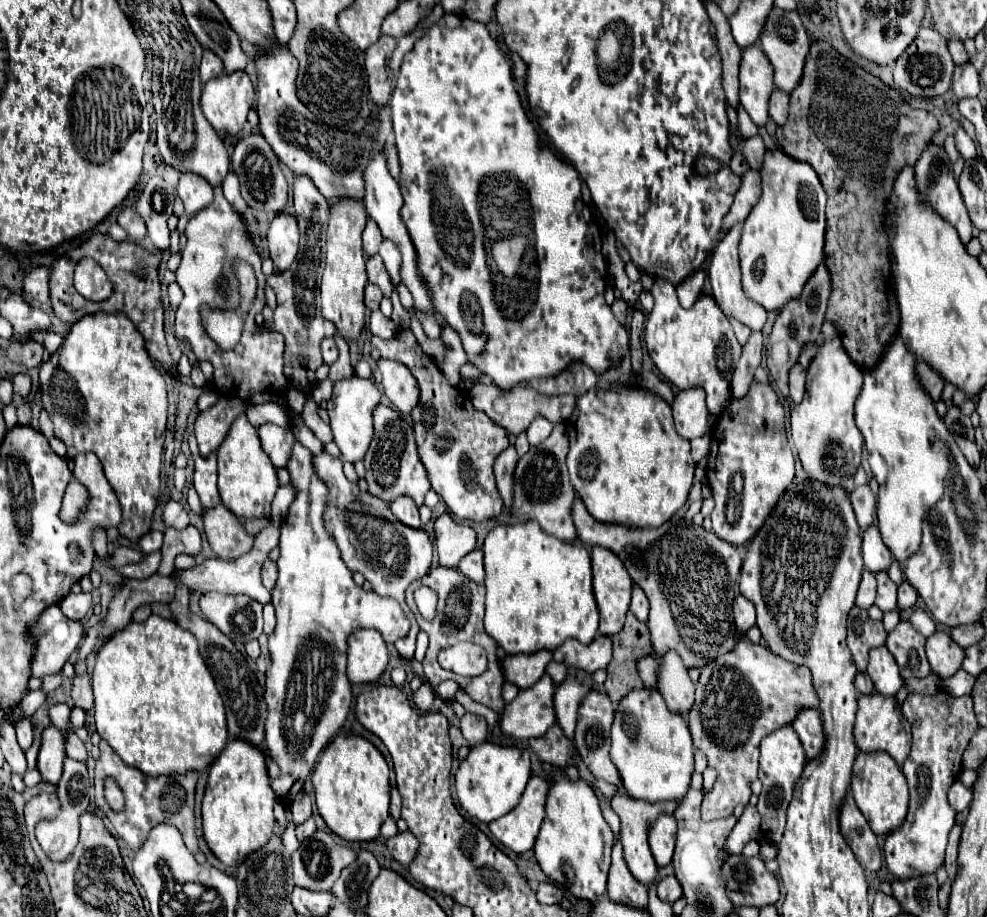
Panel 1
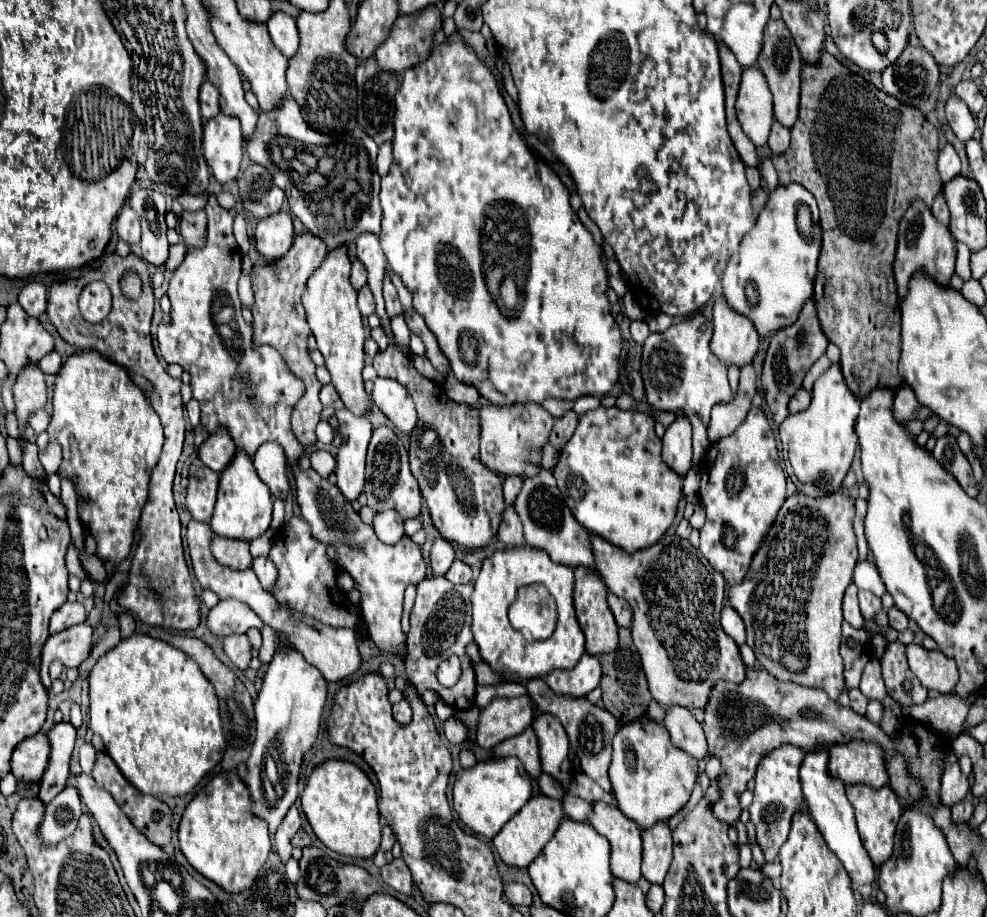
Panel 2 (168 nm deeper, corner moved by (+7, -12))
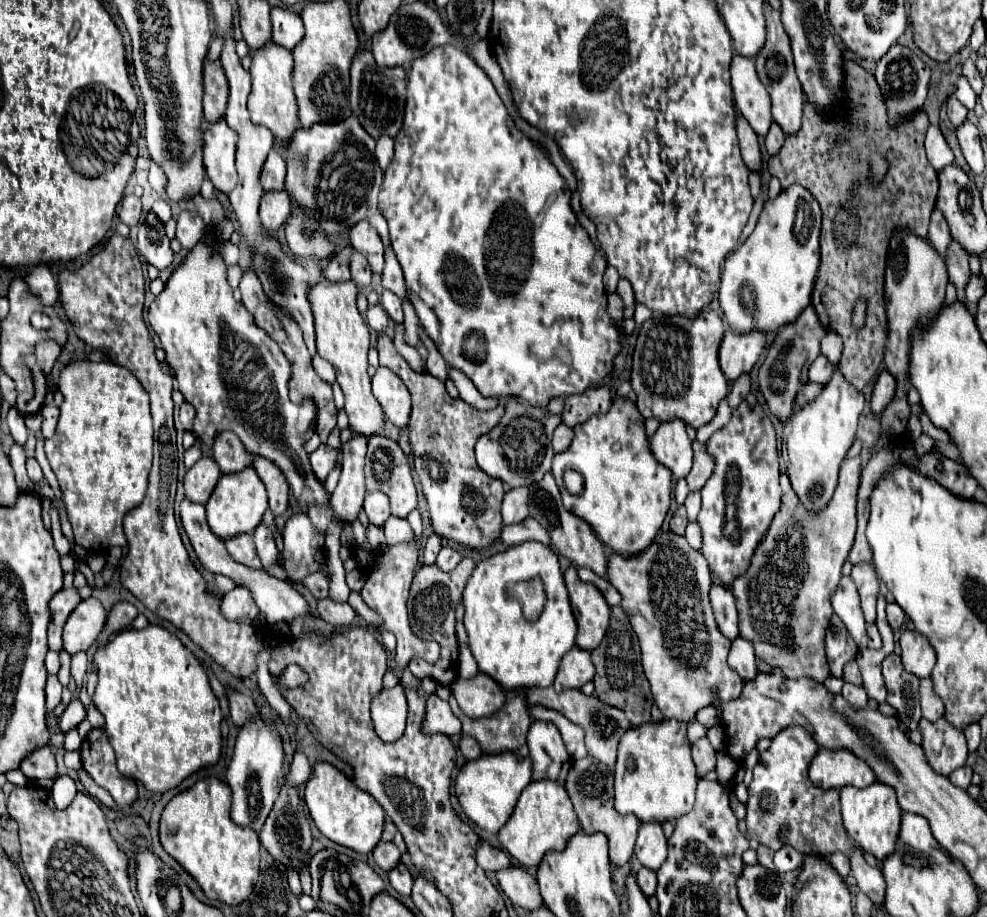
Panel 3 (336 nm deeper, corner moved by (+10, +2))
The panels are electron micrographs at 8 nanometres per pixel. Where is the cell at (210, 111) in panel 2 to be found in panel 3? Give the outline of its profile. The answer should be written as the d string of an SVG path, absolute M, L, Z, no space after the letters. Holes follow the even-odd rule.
M219 62L205 64L205 98L203 98L203 112L207 122L215 122L225 114L227 106L227 78Z

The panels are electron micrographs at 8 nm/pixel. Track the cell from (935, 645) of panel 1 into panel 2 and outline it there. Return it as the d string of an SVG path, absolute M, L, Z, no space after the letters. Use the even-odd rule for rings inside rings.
M908 644L906 658L910 670L928 690L948 694L952 692L952 686L956 686L958 680L956 662L944 656L940 650L924 650L920 644Z

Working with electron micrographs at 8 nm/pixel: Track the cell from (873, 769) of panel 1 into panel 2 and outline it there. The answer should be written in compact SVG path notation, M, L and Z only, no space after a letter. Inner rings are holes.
M864 784L846 788L846 796L854 808L854 818L856 818L856 828L858 828L860 840L862 840L868 856L872 858L874 866L880 866L882 862L886 862L892 856L894 832L896 832L898 818L902 814L900 800L888 786L884 786L880 790L872 790L872 788L864 788Z

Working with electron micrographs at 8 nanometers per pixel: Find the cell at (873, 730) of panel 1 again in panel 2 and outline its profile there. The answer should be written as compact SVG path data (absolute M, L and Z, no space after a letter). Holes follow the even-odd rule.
M858 740L848 744L838 744L828 750L828 774L832 778L840 778L844 784L866 784L870 788L882 788L888 784L882 750L874 744L858 742Z

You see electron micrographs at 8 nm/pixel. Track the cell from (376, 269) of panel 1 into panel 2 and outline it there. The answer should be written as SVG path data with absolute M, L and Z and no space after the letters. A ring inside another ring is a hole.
M354 260L352 262L350 284L354 286L354 290L360 290L366 284L366 272L364 272L364 264L360 264L360 260Z

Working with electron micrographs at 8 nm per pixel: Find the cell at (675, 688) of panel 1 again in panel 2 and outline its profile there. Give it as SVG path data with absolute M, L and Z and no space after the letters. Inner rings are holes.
M670 708L666 712L664 726L670 732L676 748L684 750L696 760L702 760L708 756L708 744L706 744L704 730L686 708Z

